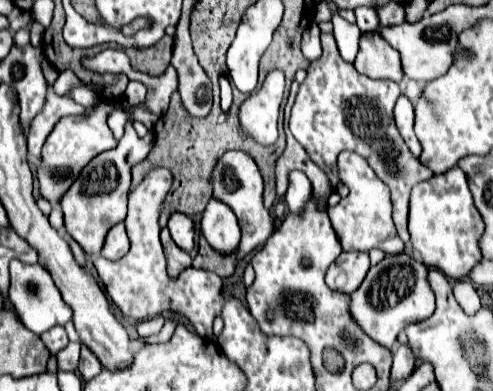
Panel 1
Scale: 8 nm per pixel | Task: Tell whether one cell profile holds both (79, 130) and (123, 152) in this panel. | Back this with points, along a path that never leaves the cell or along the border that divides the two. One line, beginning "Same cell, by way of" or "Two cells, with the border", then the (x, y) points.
Two cells, with the border (59, 205), (62, 197), (69, 191), (73, 182), (82, 172), (82, 169), (100, 153), (116, 147), (117, 140)

